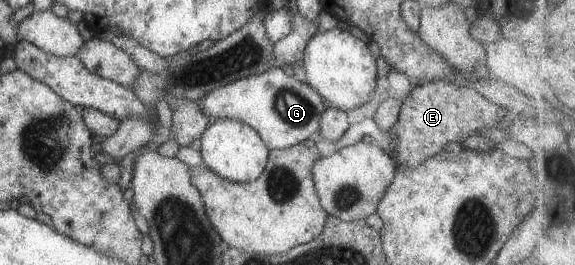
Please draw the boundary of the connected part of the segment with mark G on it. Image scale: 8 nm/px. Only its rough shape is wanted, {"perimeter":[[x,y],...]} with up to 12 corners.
{"perimeter":[[282,69],[198,104],[210,123],[250,125],[271,150],[315,138],[323,98]]}

